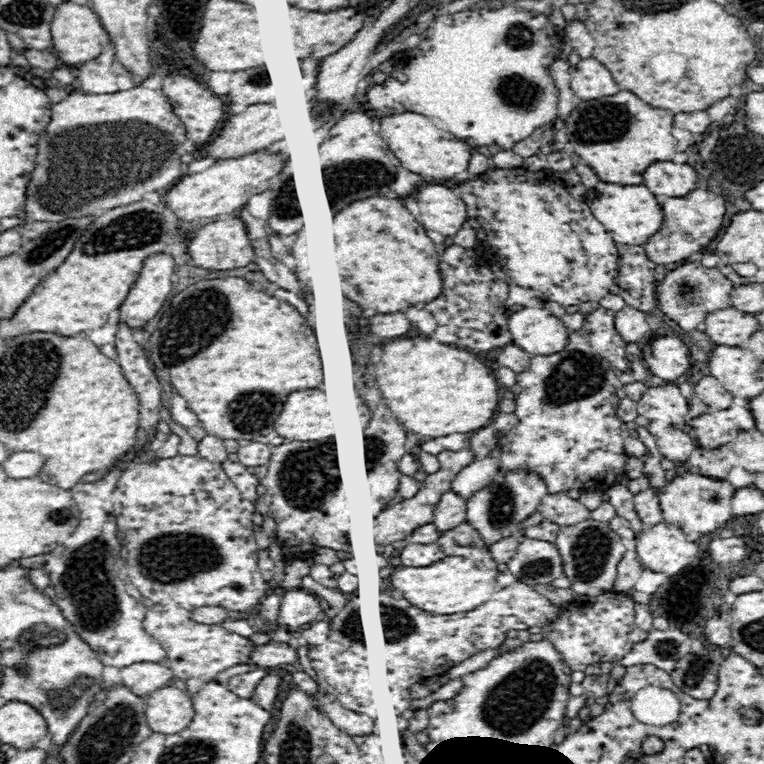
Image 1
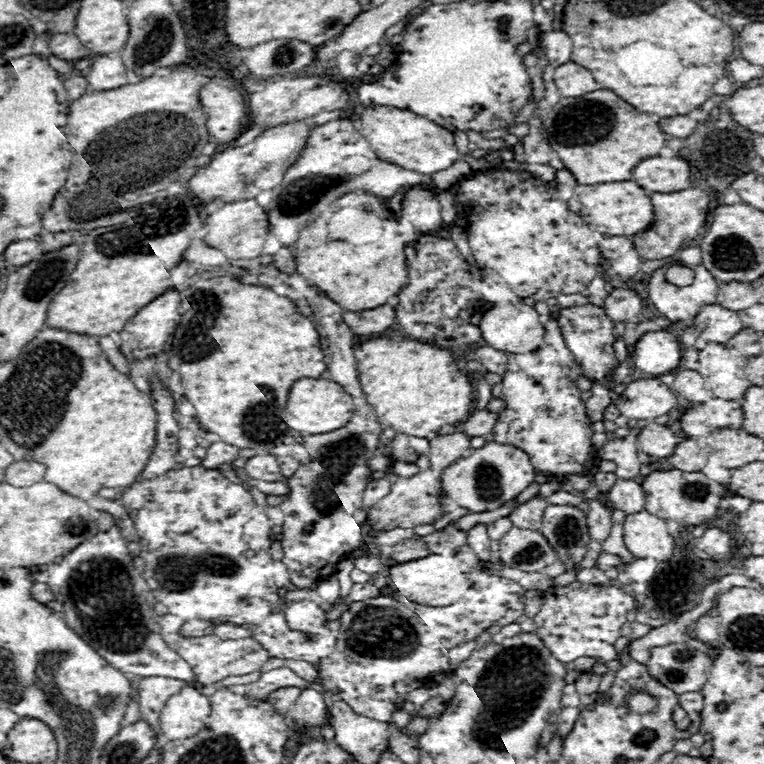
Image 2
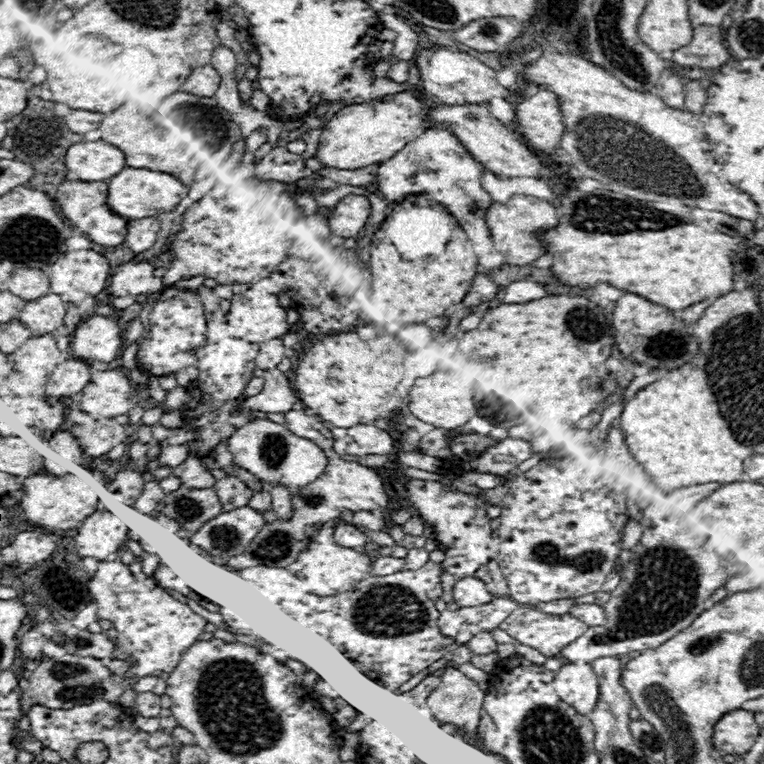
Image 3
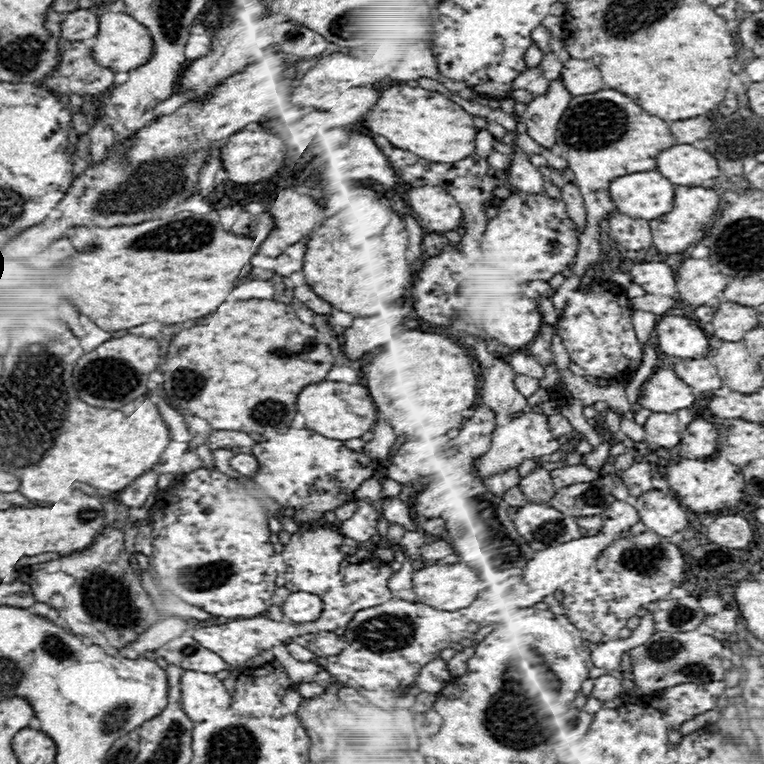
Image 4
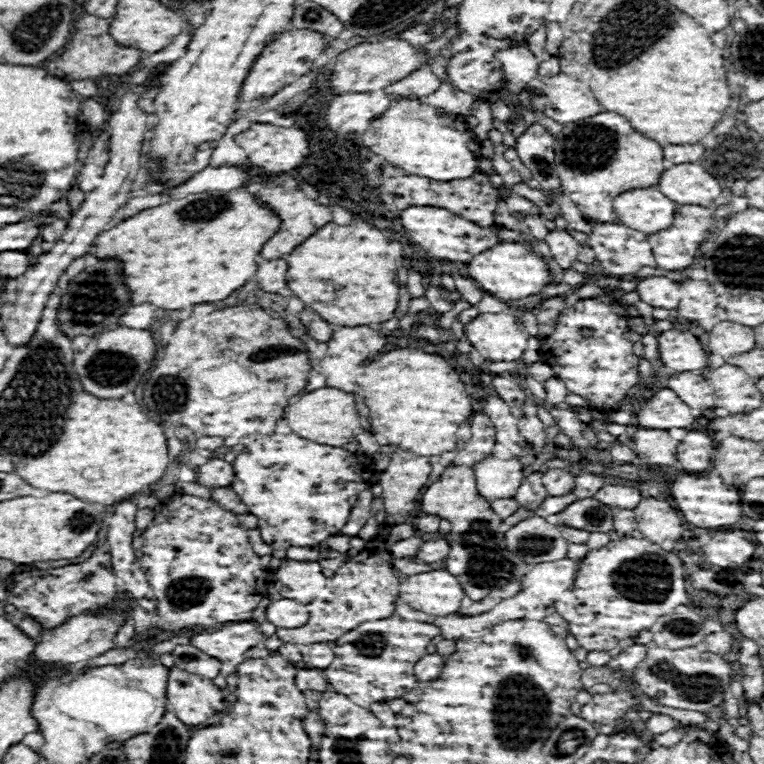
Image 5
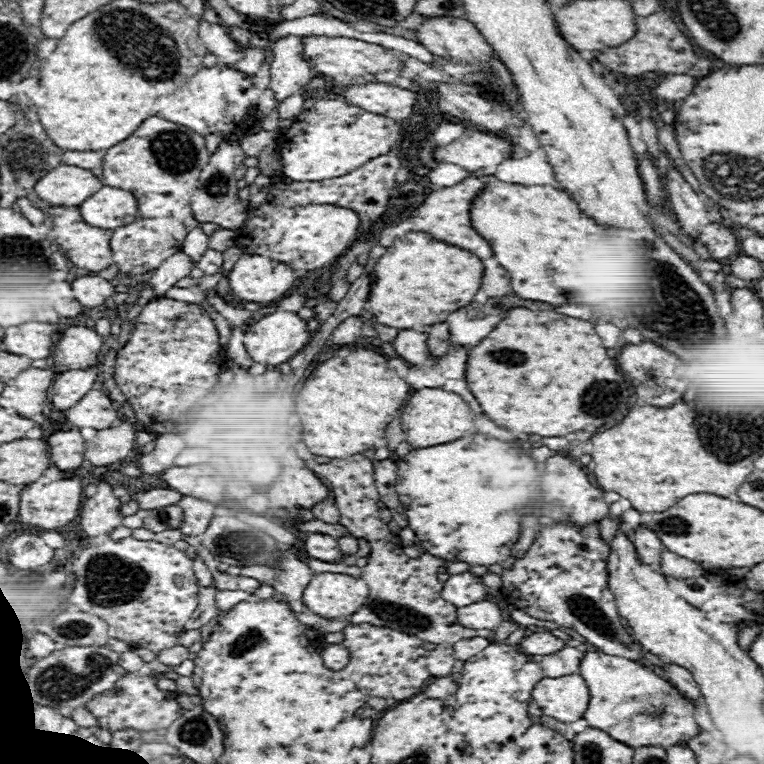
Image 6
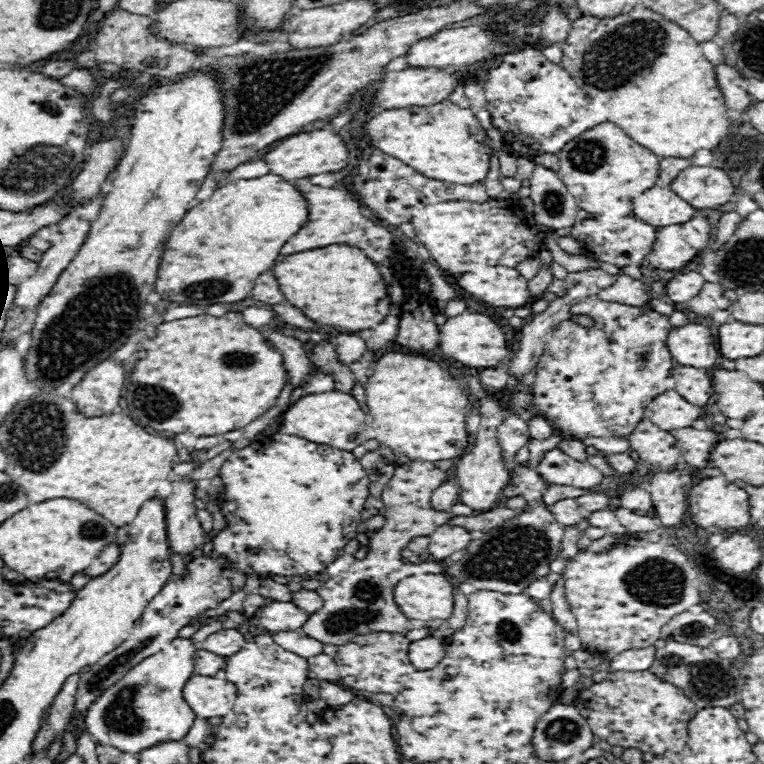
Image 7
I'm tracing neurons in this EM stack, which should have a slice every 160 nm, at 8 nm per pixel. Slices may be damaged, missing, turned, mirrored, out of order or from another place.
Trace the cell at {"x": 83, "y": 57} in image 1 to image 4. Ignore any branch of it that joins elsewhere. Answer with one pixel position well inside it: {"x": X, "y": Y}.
{"x": 123, "y": 45}

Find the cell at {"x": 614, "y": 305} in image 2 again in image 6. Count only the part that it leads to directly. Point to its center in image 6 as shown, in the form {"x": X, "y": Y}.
{"x": 90, "y": 291}

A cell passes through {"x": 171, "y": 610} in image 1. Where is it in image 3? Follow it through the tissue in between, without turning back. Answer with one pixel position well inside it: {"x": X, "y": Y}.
{"x": 549, "y": 633}

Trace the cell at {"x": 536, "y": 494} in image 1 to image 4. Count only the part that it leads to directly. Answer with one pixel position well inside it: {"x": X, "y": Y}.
{"x": 528, "y": 438}

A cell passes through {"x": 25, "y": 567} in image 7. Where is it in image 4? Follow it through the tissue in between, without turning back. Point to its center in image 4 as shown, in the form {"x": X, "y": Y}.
{"x": 13, "y": 543}

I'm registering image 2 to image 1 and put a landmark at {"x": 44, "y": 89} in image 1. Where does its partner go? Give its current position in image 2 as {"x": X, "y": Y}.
{"x": 59, "y": 78}

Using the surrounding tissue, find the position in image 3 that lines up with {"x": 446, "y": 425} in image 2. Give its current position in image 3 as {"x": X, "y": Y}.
{"x": 318, "y": 411}

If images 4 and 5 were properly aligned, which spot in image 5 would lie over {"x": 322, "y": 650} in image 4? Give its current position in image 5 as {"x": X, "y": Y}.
{"x": 311, "y": 655}

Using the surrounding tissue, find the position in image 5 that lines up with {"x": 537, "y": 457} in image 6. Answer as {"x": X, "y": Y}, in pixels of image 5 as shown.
{"x": 226, "y": 457}

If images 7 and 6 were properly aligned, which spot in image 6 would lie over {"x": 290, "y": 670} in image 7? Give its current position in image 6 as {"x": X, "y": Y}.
{"x": 473, "y": 670}

